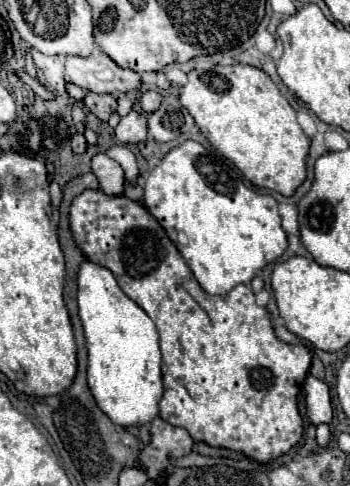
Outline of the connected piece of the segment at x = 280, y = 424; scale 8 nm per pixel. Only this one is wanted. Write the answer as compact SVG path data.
M100 190L82 192L70 208L70 228L84 256L108 268L122 292L134 300L158 328L164 382L164 396L160 400L162 420L188 430L194 442L242 452L262 464L270 464L298 444L304 424L296 398L300 384L306 380L312 354L306 346L286 344L274 336L270 316L266 308L254 302L250 286L238 284L228 294L208 296L162 226L146 208L126 196L106 196Z

